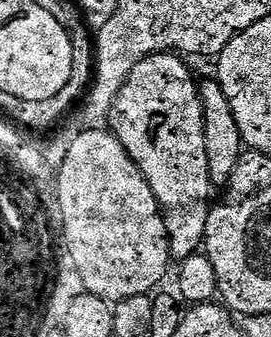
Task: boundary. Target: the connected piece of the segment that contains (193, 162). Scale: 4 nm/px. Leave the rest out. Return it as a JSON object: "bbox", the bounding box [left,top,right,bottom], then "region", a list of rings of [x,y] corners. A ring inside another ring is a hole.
{"bbox":[108,53,212,261],"region":[[[174,53],[148,55],[132,69],[126,84],[110,105],[108,127],[132,157],[135,165],[144,173],[148,185],[158,202],[158,209],[166,223],[166,236],[170,239],[170,258],[181,261],[199,254],[205,237],[205,226],[212,204],[212,184],[208,173],[208,153],[204,149],[204,121],[202,100],[198,97],[199,84],[194,83],[190,71]]]}

